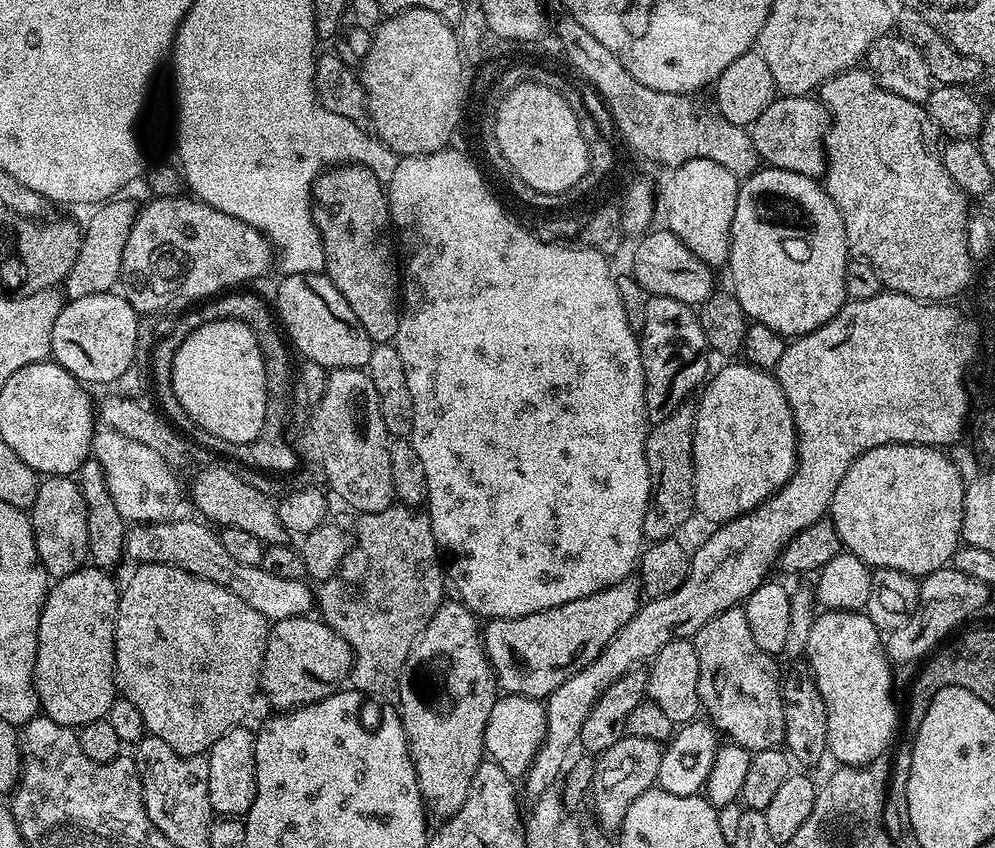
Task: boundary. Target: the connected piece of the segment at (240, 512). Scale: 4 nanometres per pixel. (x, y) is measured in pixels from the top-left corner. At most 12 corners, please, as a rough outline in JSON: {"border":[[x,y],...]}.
{"border":[[228,468],[202,469],[192,504],[213,525],[265,545],[286,533],[254,485]]}

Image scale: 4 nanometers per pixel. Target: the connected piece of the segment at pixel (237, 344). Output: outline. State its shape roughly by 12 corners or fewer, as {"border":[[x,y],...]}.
{"border":[[241,320],[196,324],[172,358],[182,410],[248,445],[270,393]]}

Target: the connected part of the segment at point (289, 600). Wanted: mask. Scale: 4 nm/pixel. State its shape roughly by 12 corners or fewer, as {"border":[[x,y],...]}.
{"border":[[199,519],[133,523],[127,559],[214,582],[270,622],[313,611],[304,580],[226,554]]}

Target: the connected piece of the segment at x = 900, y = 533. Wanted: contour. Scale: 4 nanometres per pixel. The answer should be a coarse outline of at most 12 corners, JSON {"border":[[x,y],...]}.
{"border":[[883,444],[838,482],[841,545],[923,578],[962,544],[966,480]]}

